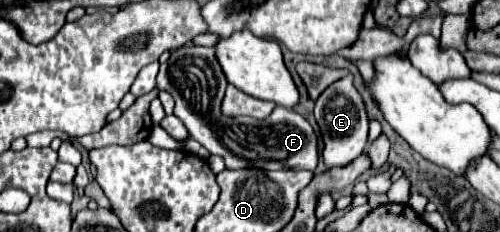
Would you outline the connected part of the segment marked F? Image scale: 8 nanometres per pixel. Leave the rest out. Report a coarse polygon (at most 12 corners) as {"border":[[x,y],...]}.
{"border":[[213,47],[171,51],[157,89],[227,169],[307,169],[317,135],[293,109],[221,115]]}

